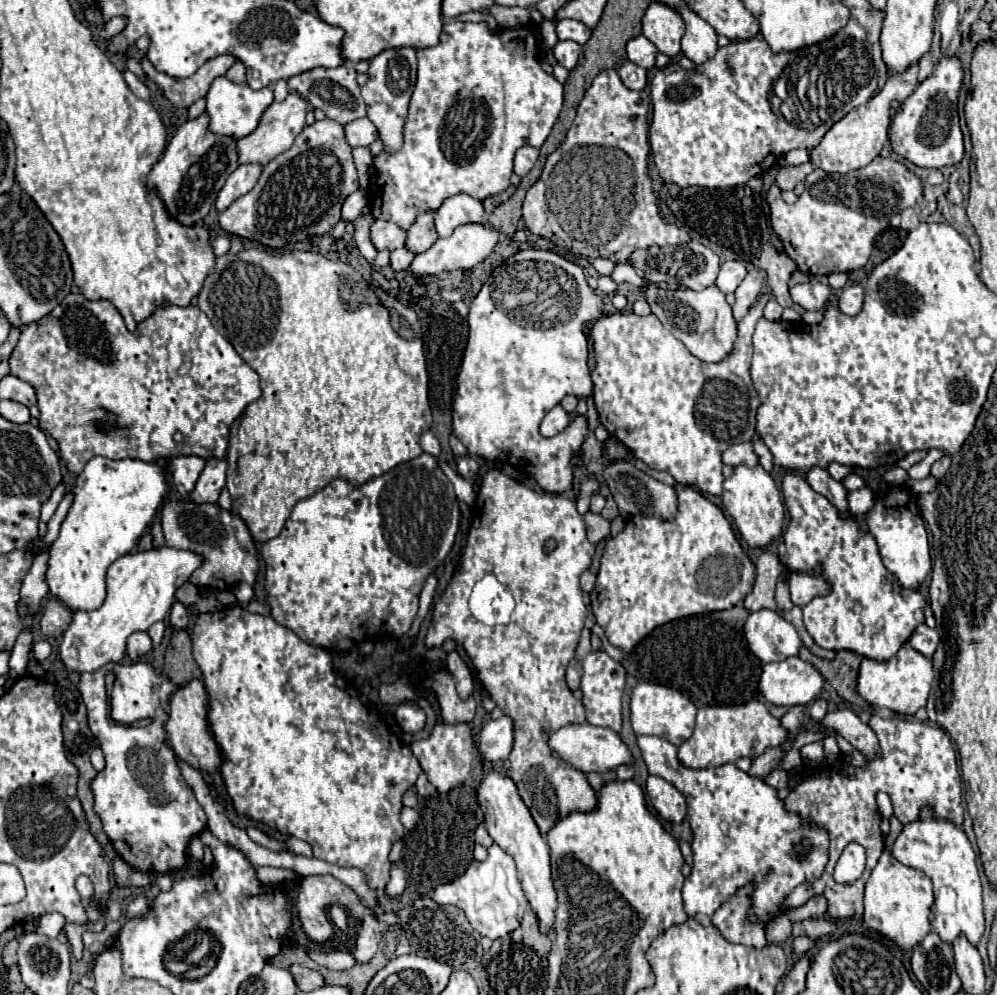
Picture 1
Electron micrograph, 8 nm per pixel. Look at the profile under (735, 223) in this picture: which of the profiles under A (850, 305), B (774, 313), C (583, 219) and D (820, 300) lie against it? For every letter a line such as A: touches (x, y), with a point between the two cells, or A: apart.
A: apart
B: touches (778, 302)
C: touches (681, 227)
D: touches (793, 301)

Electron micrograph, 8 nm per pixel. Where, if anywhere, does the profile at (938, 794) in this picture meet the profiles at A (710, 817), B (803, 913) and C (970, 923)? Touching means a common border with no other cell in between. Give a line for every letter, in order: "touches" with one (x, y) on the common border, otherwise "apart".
A: touches (827, 849)
B: touches (810, 897)
C: touches (939, 818)

